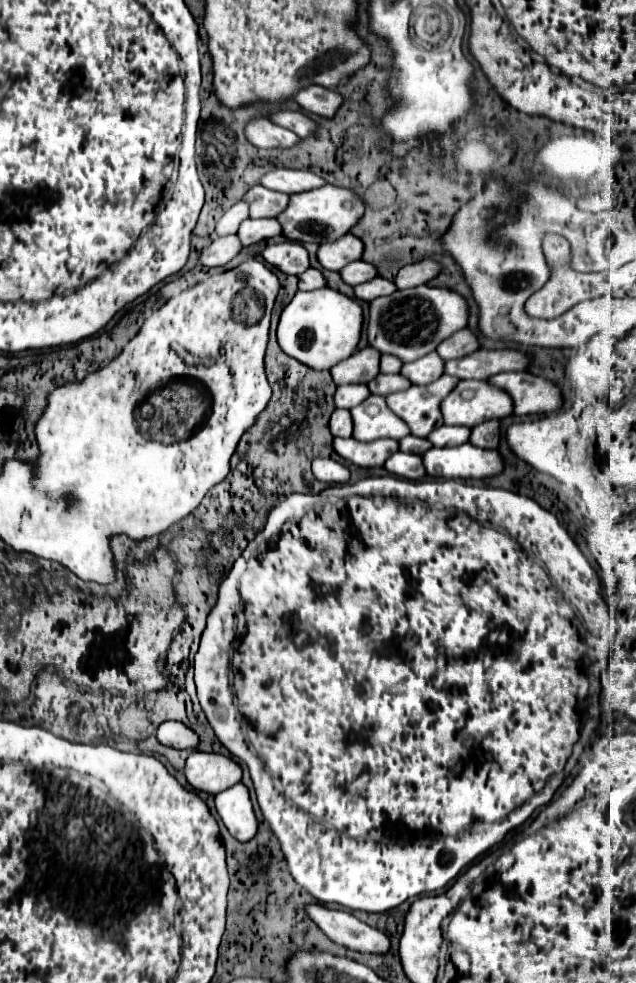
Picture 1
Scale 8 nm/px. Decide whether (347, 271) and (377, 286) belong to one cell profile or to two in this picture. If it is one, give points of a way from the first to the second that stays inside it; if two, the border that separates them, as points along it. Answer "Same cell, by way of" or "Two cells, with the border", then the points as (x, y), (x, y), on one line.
Two cells, with the border (354, 287), (358, 284), (361, 284), (362, 282), (375, 278), (377, 275)

